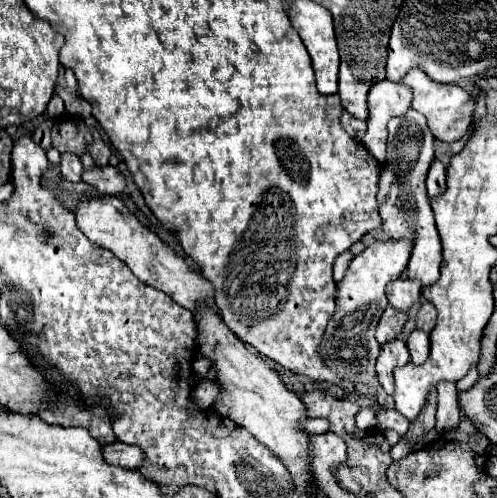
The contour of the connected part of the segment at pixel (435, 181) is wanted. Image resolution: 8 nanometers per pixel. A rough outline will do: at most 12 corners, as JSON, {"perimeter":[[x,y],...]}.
{"perimeter":[[434,159],[428,177],[428,199],[446,189],[446,169]]}

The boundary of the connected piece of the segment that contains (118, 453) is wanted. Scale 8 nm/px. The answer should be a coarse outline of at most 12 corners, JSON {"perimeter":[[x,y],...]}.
{"perimeter":[[110,443],[110,465],[138,469],[146,455],[138,445]]}

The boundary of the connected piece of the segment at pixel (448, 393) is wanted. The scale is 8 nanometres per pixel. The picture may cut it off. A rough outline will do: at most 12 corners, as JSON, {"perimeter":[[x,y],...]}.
{"perimeter":[[438,383],[438,433],[458,425],[458,393],[454,383]]}

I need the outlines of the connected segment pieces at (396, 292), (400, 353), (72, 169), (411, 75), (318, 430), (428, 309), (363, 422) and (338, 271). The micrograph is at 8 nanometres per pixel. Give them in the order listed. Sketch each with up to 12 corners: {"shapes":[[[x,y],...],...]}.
{"shapes":[[[398,278],[386,287],[388,303],[410,311],[422,297],[417,280]],[[404,341],[380,347],[376,361],[382,389],[394,395],[394,367],[410,361]],[[62,155],[62,179],[80,183],[80,157]],[[412,67],[402,81],[436,139],[468,131],[476,101]],[[323,418],[307,419],[302,429],[310,435],[329,431],[330,424]],[[422,303],[416,327],[430,333],[436,325],[436,307]],[[380,405],[364,407],[356,415],[358,431],[376,425],[376,411]],[[344,251],[334,263],[334,281],[342,281],[352,253]]]}

